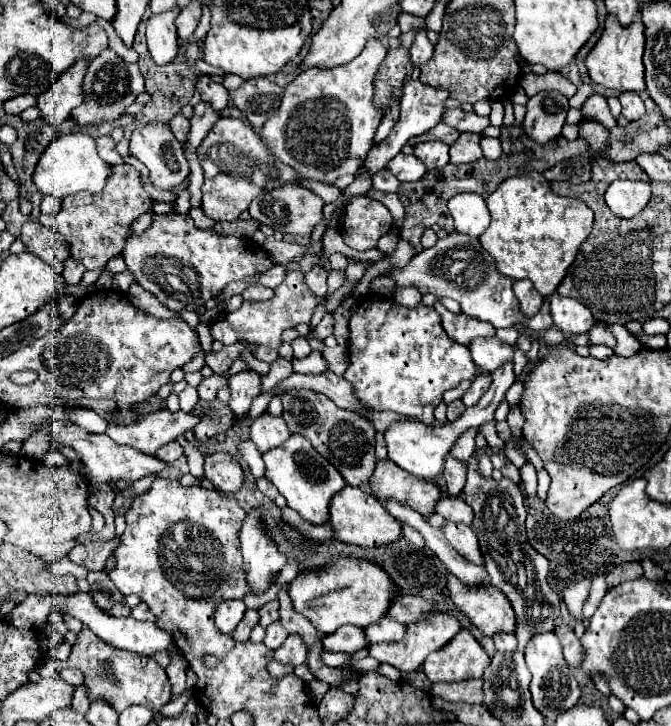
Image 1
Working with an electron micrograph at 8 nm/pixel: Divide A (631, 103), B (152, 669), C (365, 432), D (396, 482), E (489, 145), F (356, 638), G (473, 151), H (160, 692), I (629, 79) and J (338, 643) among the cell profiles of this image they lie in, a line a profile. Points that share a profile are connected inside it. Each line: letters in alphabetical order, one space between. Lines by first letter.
A
B H
C
D
E
F J
G
I

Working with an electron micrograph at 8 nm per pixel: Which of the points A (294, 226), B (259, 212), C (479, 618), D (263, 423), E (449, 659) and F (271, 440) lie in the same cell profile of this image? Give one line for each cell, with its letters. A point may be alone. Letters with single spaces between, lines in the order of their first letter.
A B
C
D F
E

